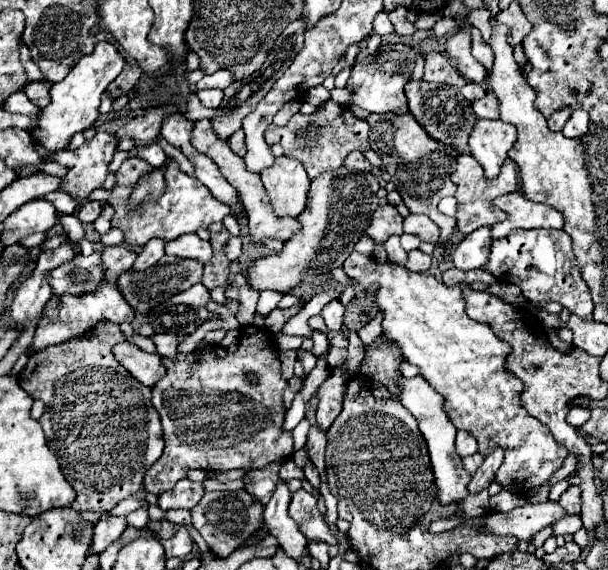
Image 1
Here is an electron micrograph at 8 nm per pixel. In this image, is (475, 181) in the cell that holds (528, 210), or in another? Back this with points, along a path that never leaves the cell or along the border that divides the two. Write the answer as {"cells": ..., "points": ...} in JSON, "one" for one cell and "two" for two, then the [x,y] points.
{"cells":"two","points":[[491,227],[503,222],[508,217],[508,213],[500,207],[494,206],[493,201],[500,196],[514,193],[520,188]]}

